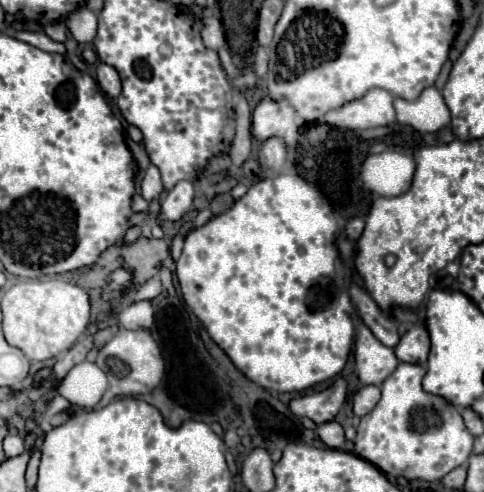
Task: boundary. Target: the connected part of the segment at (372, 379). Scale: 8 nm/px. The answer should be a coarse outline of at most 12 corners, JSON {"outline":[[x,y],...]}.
{"outline":[[356,318],[356,368],[362,384],[380,386],[398,366]]}

